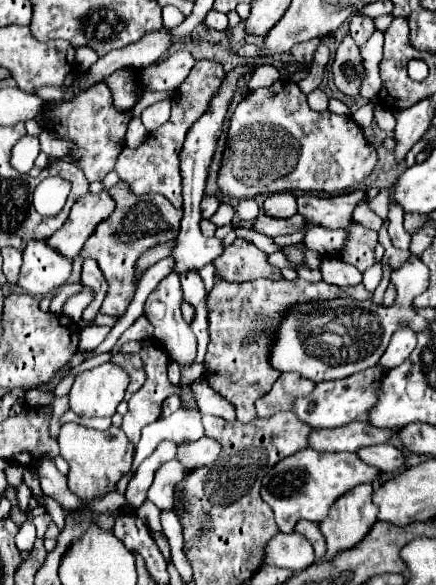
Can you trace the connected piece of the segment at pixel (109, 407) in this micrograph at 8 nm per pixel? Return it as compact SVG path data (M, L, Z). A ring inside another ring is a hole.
M103 363L89 371L83 371L75 377L75 383L69 393L69 407L81 417L113 417L117 405L123 401L125 389L129 383L129 375L115 363Z

